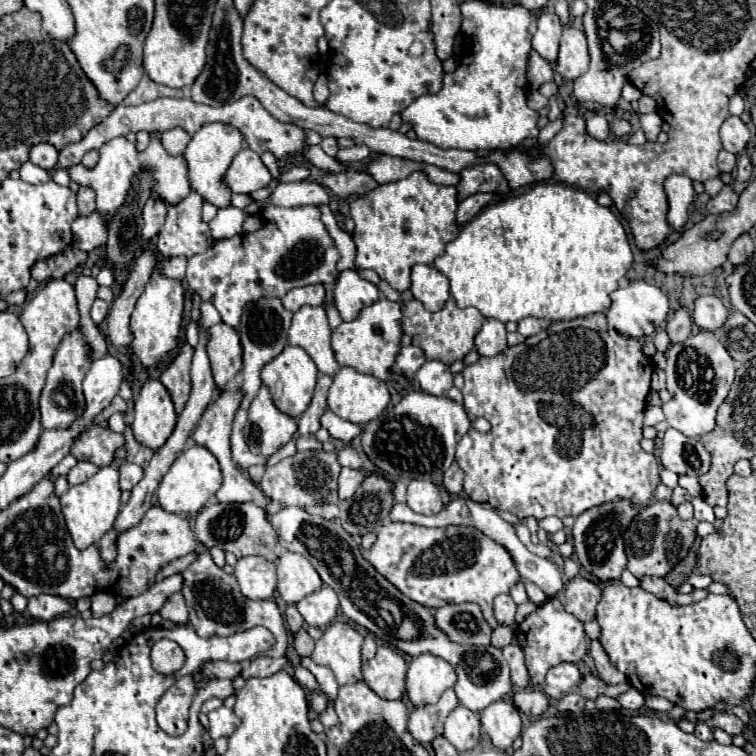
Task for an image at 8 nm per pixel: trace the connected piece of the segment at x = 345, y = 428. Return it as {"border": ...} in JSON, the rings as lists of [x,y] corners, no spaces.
{"border":[[[325,411],[323,417],[321,417],[321,425],[329,431],[329,435],[337,441],[343,441],[343,443],[349,443],[353,437],[357,437],[361,433],[361,427],[355,425],[355,423],[349,423],[349,421],[343,421],[341,417],[337,417],[333,411]]]}

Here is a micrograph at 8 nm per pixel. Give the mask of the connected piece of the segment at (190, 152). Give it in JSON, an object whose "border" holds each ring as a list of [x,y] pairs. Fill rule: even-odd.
{"border":[[[207,123],[191,137],[191,141],[185,149],[185,161],[189,167],[189,181],[191,181],[193,191],[199,193],[205,201],[213,203],[219,209],[231,205],[233,191],[229,187],[225,187],[223,175],[229,169],[231,159],[239,153],[241,147],[243,147],[243,135],[239,135],[239,131],[235,131],[235,127],[227,127],[225,123]]]}

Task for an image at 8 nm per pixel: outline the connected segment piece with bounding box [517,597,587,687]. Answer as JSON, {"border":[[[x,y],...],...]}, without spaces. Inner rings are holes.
{"border":[[[557,597],[547,599],[543,603],[543,607],[539,607],[537,611],[533,611],[519,627],[517,627],[517,641],[525,651],[525,661],[527,661],[527,669],[531,675],[531,685],[539,687],[543,685],[545,673],[565,661],[577,663],[583,659],[585,651],[587,651],[587,641],[585,641],[585,631],[583,631],[583,623],[579,619],[575,619],[573,615],[569,615],[565,611],[565,607],[561,605],[561,601]]]}

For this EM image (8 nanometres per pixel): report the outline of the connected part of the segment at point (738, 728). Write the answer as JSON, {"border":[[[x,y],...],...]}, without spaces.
{"border":[[[715,713],[715,715],[711,717],[711,727],[713,727],[713,729],[719,727],[719,729],[723,729],[725,733],[729,733],[729,735],[733,737],[733,735],[743,733],[745,723],[743,723],[737,715],[733,715],[733,713]]]}

